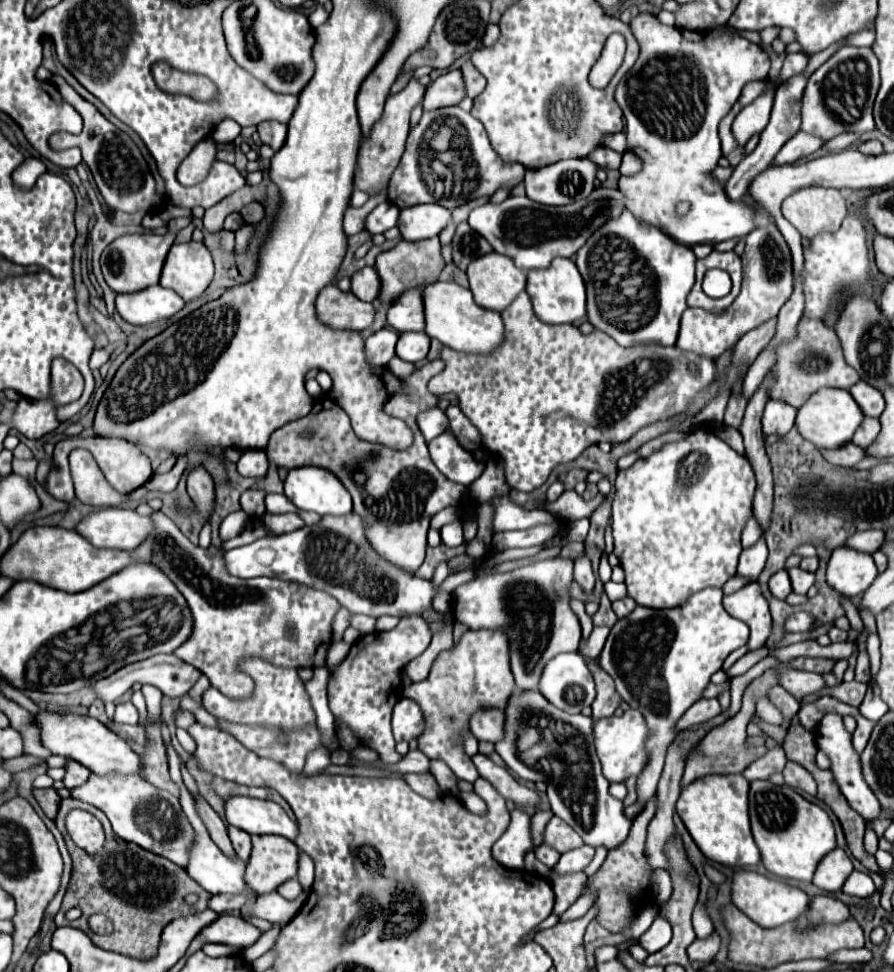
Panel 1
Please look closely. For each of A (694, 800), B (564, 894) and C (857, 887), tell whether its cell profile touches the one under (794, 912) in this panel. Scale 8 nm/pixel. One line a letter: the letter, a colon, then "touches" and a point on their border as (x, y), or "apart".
A: touches (748, 867)
B: apart
C: apart

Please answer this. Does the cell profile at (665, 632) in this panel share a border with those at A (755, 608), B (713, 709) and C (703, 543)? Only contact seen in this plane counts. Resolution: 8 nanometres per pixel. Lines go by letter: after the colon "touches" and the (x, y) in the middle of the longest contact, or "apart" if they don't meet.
A: touches (737, 618)
B: touches (683, 713)
C: touches (681, 603)

